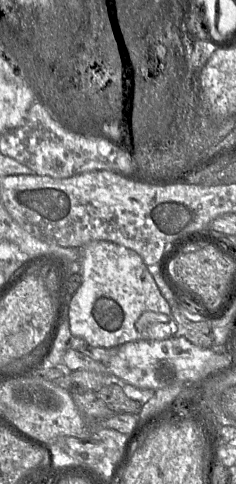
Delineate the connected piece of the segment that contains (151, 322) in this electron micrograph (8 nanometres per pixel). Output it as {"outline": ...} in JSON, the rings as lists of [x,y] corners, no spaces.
{"outline":[[[91,241],[83,247],[77,248],[81,248],[81,286],[68,301],[67,314],[67,320],[72,336],[82,338],[88,344],[94,347],[114,348],[131,341],[164,340],[176,335],[177,324],[172,315],[171,308],[159,290],[153,276],[148,269],[148,266],[137,252],[110,241]]]}

